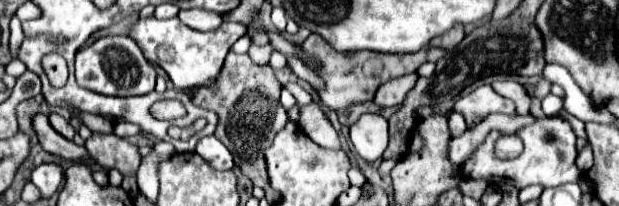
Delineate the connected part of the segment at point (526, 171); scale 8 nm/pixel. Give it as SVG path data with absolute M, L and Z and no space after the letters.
M545 117L545 119L539 119L533 125L521 127L517 131L517 135L523 139L525 151L515 159L501 161L501 159L493 157L493 143L501 137L501 133L489 131L485 141L461 163L463 177L467 177L467 179L485 177L485 179L495 179L495 181L507 181L507 183L511 183L513 187L519 187L519 189L533 185L533 183L539 183L543 187L557 187L557 185L573 183L573 181L579 179L581 171L575 165L575 155L577 155L575 139L577 137L565 121L561 121L557 117Z

